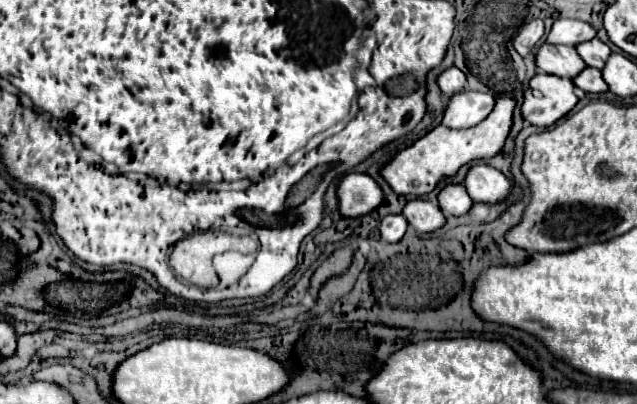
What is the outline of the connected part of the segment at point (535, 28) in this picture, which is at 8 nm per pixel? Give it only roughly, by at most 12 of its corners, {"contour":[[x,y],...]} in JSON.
{"contour":[[533,18],[523,24],[513,40],[521,56],[543,36],[543,20]]}

